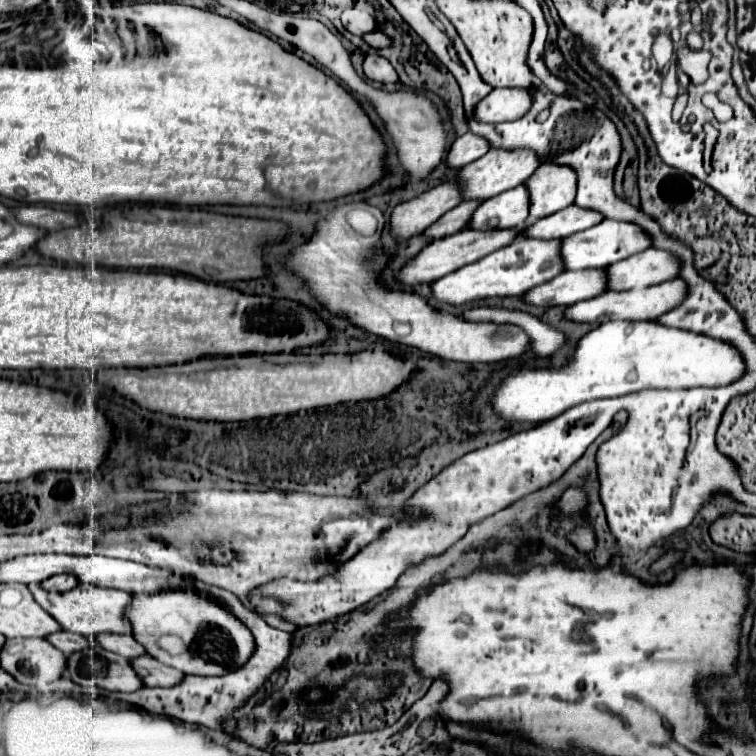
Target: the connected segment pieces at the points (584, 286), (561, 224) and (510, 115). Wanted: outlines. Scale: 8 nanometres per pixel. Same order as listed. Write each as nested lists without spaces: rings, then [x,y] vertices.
[[[587,268],[587,270],[569,270],[557,278],[525,292],[525,302],[535,306],[555,306],[555,304],[573,304],[589,300],[607,290],[607,268]]]
[[[577,204],[567,206],[565,210],[559,210],[557,214],[551,214],[549,218],[539,218],[535,222],[529,222],[523,228],[523,236],[531,238],[567,238],[575,232],[587,230],[603,220],[603,214],[589,208],[579,208]]]
[[[495,88],[477,108],[475,118],[481,122],[509,122],[529,112],[533,96],[525,88]]]

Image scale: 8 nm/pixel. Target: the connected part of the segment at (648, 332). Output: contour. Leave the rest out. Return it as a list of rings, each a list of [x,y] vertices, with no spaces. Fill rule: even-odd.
[[[613,320],[585,334],[573,360],[559,370],[517,370],[499,384],[493,396],[493,408],[499,416],[513,422],[543,422],[555,418],[581,402],[597,398],[615,398],[647,388],[717,388],[743,378],[747,364],[741,352],[723,340],[669,328],[659,322]]]

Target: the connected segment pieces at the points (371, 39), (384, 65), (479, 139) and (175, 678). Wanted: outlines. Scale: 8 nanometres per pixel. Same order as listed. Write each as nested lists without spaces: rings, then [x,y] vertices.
[[[375,30],[375,32],[369,32],[369,34],[365,34],[365,38],[363,38],[369,46],[373,46],[373,48],[387,48],[387,46],[391,46],[391,38],[389,36],[385,36],[381,30]]]
[[[367,54],[363,60],[363,70],[369,80],[377,80],[383,84],[391,84],[391,82],[399,80],[395,68],[387,62],[387,58],[383,58],[379,54]]]
[[[467,132],[453,142],[453,146],[449,150],[449,156],[447,156],[447,164],[451,168],[461,168],[461,166],[481,158],[487,150],[489,150],[489,140],[487,138]]]
[[[145,654],[141,658],[133,658],[133,668],[137,670],[137,674],[141,674],[141,680],[145,682],[145,686],[161,686],[161,688],[173,688],[177,686],[185,674],[161,664],[159,660],[155,660],[153,656]]]

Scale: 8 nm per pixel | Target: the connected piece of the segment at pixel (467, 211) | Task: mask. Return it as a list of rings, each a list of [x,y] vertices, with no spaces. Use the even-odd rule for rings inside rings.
[[[463,200],[459,206],[455,206],[447,214],[443,214],[433,226],[429,226],[425,230],[425,234],[433,236],[433,238],[443,238],[443,236],[449,236],[449,234],[455,234],[455,232],[463,230],[469,224],[473,212],[477,210],[477,206],[481,202],[483,200]]]

